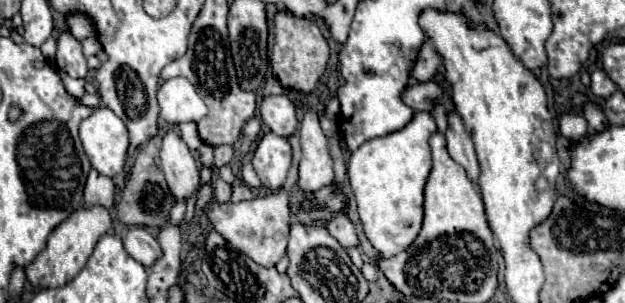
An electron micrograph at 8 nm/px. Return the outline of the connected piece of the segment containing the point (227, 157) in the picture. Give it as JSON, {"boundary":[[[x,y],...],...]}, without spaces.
{"boundary":[[[216,145],[212,149],[214,149],[214,165],[216,167],[228,165],[232,161],[232,157],[234,157],[234,147],[232,145]]]}

